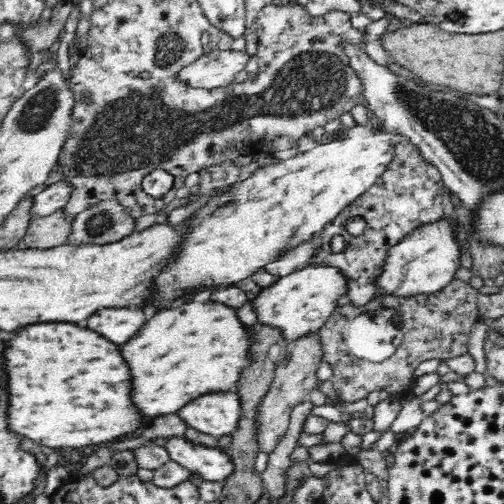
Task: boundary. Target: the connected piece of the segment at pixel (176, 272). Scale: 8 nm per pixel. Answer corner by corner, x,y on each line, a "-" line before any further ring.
372,121
366,126
349,128
342,140
321,144
299,153
289,160
270,166
259,167
248,179
239,181
229,188
222,188
222,194
212,196
191,216
193,228
189,230
189,241
179,258
171,263
168,271
158,276
156,286
162,294
162,304
168,308
168,300
178,294
198,293
201,288
218,286
222,283
236,284
258,272
264,264
272,262
274,256
284,246
296,246
316,239
329,222
332,222
349,204
362,197
386,172
386,168
396,159
397,147
405,139
390,133

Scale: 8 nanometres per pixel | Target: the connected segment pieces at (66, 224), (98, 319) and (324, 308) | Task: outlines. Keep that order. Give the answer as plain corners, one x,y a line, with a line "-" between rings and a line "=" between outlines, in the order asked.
64,208
58,209
49,215
35,216
22,241
26,247
51,249
69,242
72,226
73,218
=
106,308
106,310
98,310
98,314
94,314
94,318
90,318
86,326
108,336
108,340
112,340
112,342
126,344
128,340
134,338
136,332
140,332
144,328
146,322
148,322
146,312
140,308
136,308
136,310
=
311,261
304,268
282,276
272,286
262,288
251,304
256,308
258,324
268,323
280,327
289,341
324,326
334,308
345,301
349,292
349,278
338,266

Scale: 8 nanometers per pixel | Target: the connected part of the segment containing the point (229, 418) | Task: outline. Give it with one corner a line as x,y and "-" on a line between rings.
237,392
204,394
178,410
178,415
189,427
204,434
233,436
242,418
242,402

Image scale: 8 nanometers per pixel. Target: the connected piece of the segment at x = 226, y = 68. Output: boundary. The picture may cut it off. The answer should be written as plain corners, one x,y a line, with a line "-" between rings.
213,47
210,52
200,55
195,61
183,66
177,72
177,81
190,88
204,88
204,90
221,90
234,82
234,76
245,68
249,55
245,51
218,50

